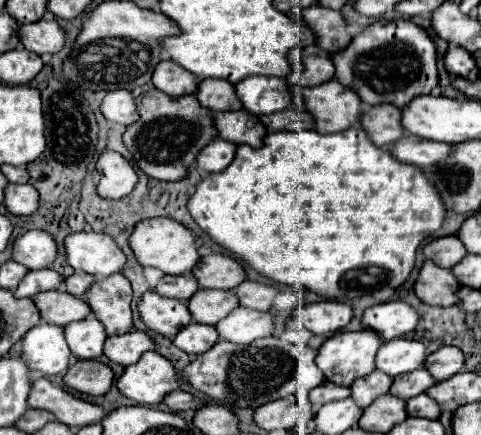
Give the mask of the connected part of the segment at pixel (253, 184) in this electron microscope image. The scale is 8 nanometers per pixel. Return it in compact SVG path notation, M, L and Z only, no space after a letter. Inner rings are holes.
M360 126L348 128L346 132L338 132L338 134L326 134L326 136L320 132L314 132L314 130L272 132L266 136L262 148L238 146L236 158L232 160L232 164L226 170L212 174L208 180L202 180L196 186L196 192L192 194L192 198L188 202L188 210L190 210L192 218L196 220L196 224L204 232L208 232L216 244L220 244L220 246L228 248L230 252L238 254L240 258L244 258L254 270L258 270L266 278L272 278L280 284L306 288L310 292L316 292L316 294L328 296L328 298L356 298L362 294L372 294L384 286L390 286L390 288L402 286L408 280L410 272L414 270L418 246L422 244L422 240L428 234L436 232L444 224L444 214L446 214L444 202L442 202L436 186L424 176L424 170L396 160L390 154L390 150L386 150L386 148L374 146L374 142L368 138L366 132L362 132Z

